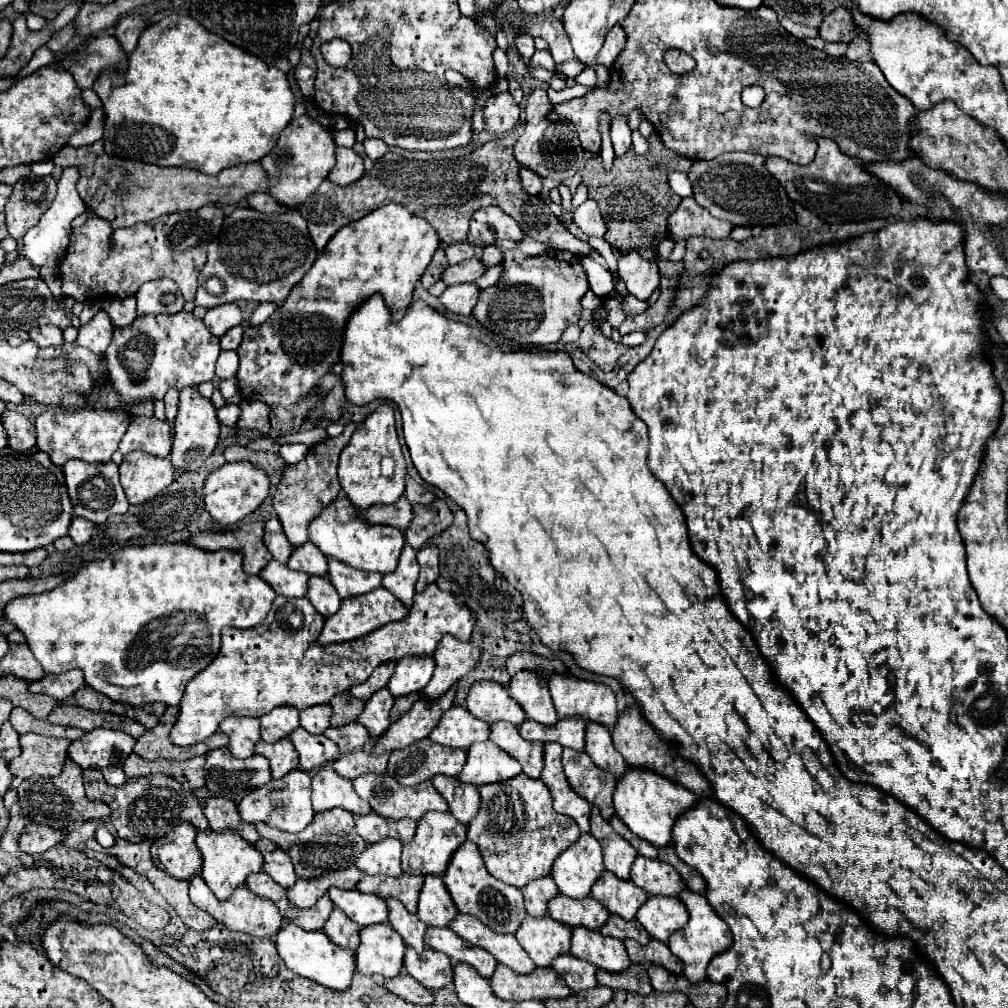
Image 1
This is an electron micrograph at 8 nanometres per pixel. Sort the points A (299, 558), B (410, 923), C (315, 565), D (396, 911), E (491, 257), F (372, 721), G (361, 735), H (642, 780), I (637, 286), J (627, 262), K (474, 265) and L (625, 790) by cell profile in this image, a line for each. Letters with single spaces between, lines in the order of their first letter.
A C
B D
E
F
G
H L
I J
K

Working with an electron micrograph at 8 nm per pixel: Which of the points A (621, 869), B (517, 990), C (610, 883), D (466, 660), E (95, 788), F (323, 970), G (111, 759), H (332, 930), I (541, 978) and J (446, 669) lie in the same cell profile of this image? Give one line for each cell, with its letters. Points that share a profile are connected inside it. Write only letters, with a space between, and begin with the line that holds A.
A
B I
C
D J
E
F
G
H

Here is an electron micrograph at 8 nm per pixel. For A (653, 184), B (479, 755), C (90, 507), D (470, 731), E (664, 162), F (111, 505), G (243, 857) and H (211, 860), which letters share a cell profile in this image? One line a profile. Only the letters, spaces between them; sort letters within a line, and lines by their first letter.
A E
B
C F
D
G H

